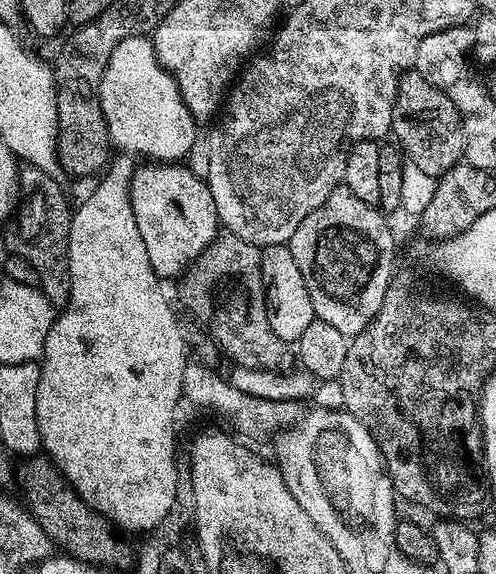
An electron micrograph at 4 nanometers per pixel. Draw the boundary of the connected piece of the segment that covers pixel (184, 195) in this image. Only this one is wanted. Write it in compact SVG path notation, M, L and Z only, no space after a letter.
M151 160L140 165L131 180L131 207L137 220L137 232L141 232L141 240L145 240L145 252L149 252L149 264L153 264L153 272L161 280L178 279L191 261L209 248L221 230L217 204L213 204L213 192L209 192L206 181L197 177L187 164Z

